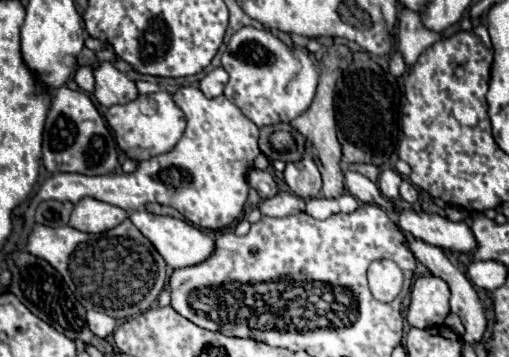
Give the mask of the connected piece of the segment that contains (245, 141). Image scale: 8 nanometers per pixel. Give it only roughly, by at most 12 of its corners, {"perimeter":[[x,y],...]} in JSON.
{"perimeter":[[186,86],[176,148],[132,174],[52,174],[42,200],[90,196],[126,212],[176,208],[206,230],[236,224],[258,126]]}

